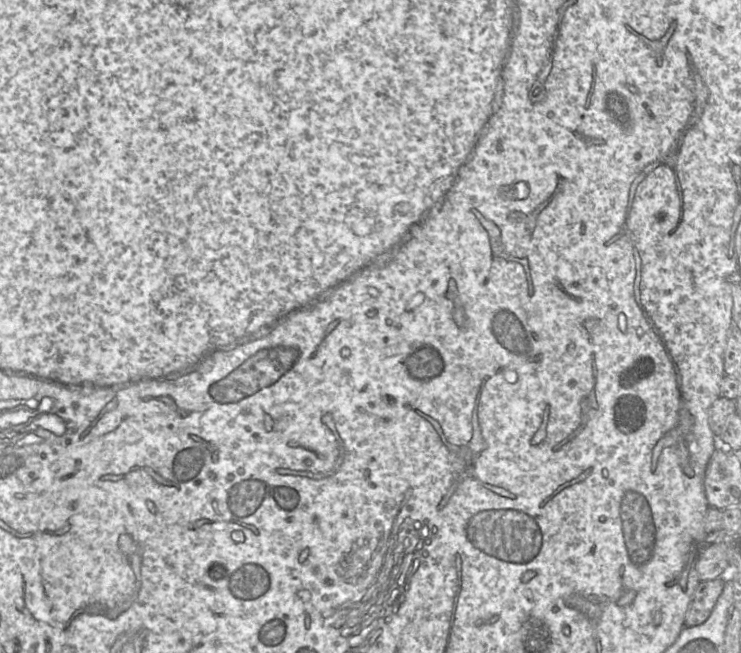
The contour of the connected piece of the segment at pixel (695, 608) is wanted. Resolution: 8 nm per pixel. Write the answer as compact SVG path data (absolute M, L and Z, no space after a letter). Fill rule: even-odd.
M725 578L700 581L686 612L685 626L697 626L708 619L724 585Z

